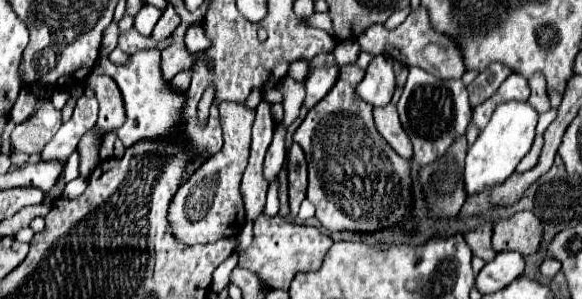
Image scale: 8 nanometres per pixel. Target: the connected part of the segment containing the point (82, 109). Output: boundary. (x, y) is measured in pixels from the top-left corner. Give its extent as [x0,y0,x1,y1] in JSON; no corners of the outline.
[40,96,98,160]

